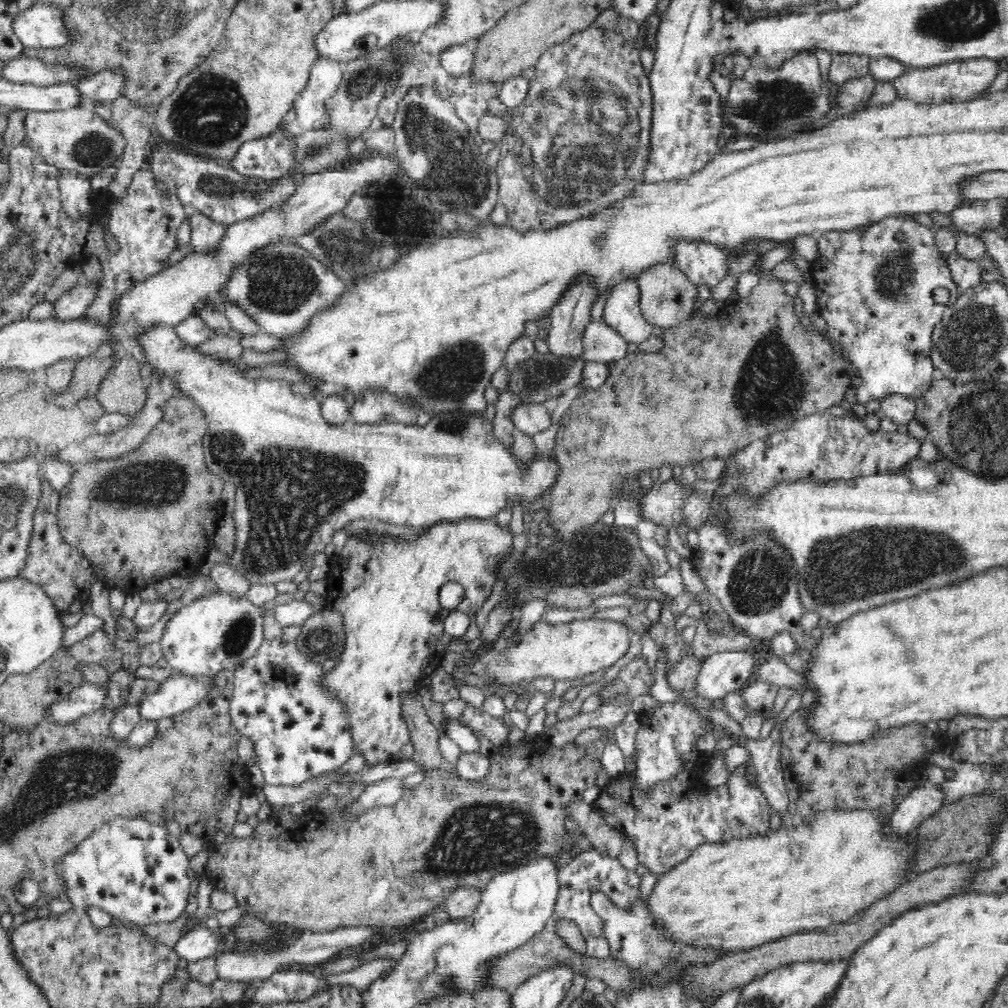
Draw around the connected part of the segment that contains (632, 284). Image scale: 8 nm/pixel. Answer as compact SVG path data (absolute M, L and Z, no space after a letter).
M640 274L624 278L610 292L603 308L603 318L628 343L637 345L653 333L653 326L644 318L640 307Z

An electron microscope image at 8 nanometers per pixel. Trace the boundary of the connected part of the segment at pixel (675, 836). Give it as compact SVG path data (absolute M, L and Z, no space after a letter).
M703 754L697 765L692 766L690 772L684 770L678 778L660 782L648 792L638 788L635 783L634 772L624 772L622 777L614 779L606 788L601 790L597 800L594 802L595 808L602 814L608 825L620 831L624 834L625 839L630 839L636 845L638 862L646 867L647 872L653 872L657 875L664 874L672 870L673 866L684 862L700 845L727 841L731 838L744 837L756 833L762 834L770 828L769 817L772 812L769 802L763 791L748 780L752 776L746 774L746 766L742 766L734 774L730 774L725 784L706 789L704 794L698 794L696 789L699 788L700 783L703 783L702 767L710 757L709 754Z

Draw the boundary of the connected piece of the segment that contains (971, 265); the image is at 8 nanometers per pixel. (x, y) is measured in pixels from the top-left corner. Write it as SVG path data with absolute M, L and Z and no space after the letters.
M957 251L947 255L945 261L959 295L982 284L982 271L977 261L963 258Z

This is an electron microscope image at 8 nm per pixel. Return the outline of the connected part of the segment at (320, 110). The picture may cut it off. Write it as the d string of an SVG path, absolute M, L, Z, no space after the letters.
M324 60L310 67L309 79L293 100L294 116L304 130L317 129L327 121L324 101L336 92L342 75L340 61Z

